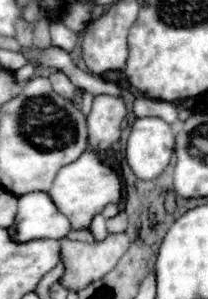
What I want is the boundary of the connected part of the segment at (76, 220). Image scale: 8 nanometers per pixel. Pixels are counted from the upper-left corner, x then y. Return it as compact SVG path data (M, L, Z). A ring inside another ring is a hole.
M88 149L78 161L62 167L62 171L58 173L52 189L48 191L54 205L70 219L72 229L88 229L94 215L102 213L106 205L114 203L120 205L124 199L124 181L120 177L118 171L114 171L112 167L108 167L98 153L94 153L92 149Z

